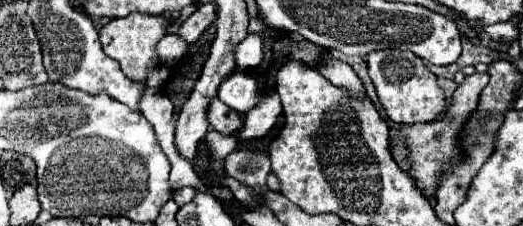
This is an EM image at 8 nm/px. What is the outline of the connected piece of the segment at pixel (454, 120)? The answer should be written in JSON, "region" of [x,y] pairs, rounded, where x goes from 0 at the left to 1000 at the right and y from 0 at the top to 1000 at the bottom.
{"region":[[[908,319],[901,336],[893,336],[874,398],[866,407],[862,460],[851,496],[851,513],[843,531],[828,531],[813,558],[790,549],[790,558],[771,558],[771,566],[748,566],[748,681],[755,699],[755,717],[767,735],[771,761],[786,770],[793,788],[797,832],[824,876],[824,858],[832,858],[836,805],[839,805],[839,752],[847,717],[870,717],[878,708],[878,655],[874,655],[874,584],[885,558],[885,540],[893,531],[893,513],[908,487],[912,442],[920,398],[935,372],[935,319]]]}

